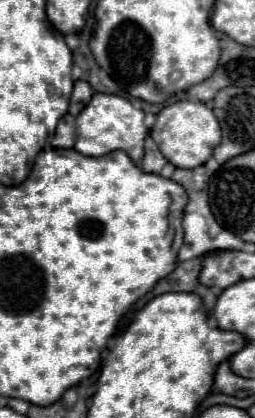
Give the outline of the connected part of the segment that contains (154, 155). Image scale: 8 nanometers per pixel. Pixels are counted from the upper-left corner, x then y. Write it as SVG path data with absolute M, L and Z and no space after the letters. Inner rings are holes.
M147 135L147 139L145 139L145 155L141 159L141 169L147 171L147 173L159 173L165 163L167 163L167 159L161 155L155 141Z

